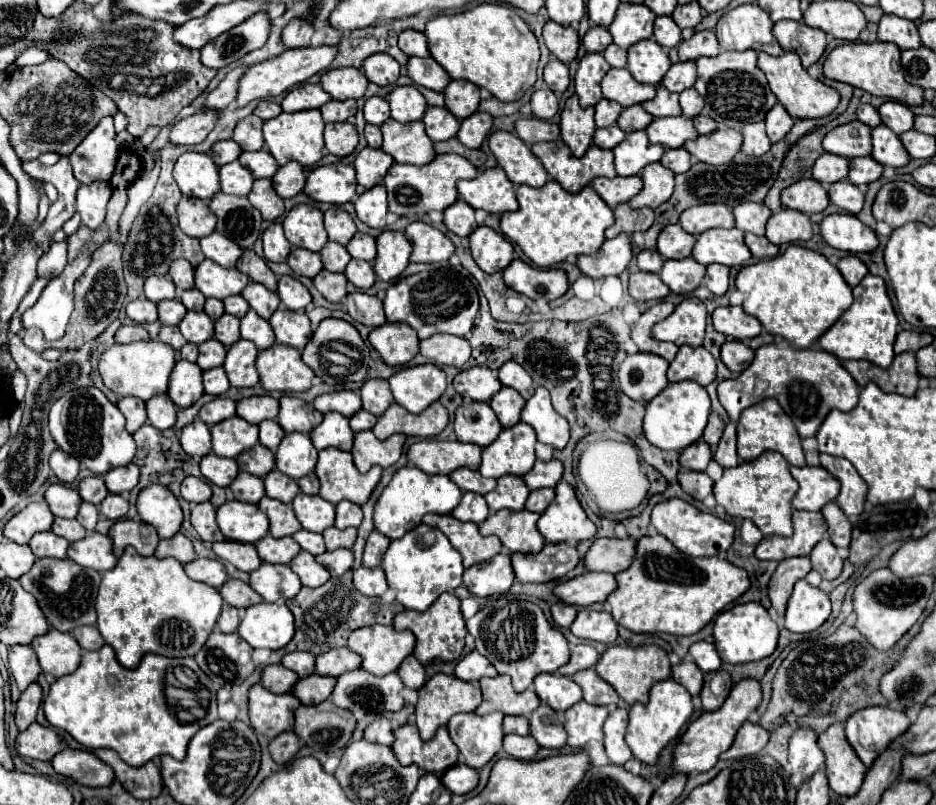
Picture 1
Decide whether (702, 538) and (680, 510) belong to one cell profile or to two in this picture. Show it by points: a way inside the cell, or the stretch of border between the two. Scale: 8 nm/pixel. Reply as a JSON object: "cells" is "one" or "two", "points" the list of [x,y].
{"cells":"one","points":[[705,530],[687,525]]}

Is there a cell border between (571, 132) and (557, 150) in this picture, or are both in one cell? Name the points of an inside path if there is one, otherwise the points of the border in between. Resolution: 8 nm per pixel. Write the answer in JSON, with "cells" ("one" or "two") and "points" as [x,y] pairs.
{"cells":"two","points":[[561,138],[576,157],[584,156],[588,147],[593,144]]}

